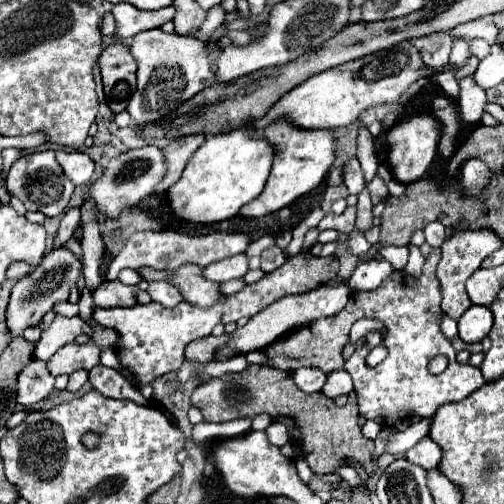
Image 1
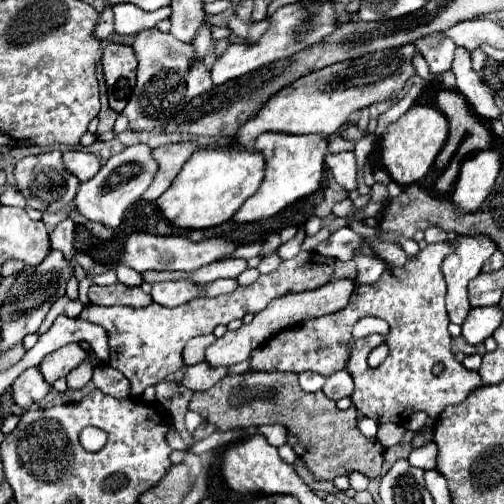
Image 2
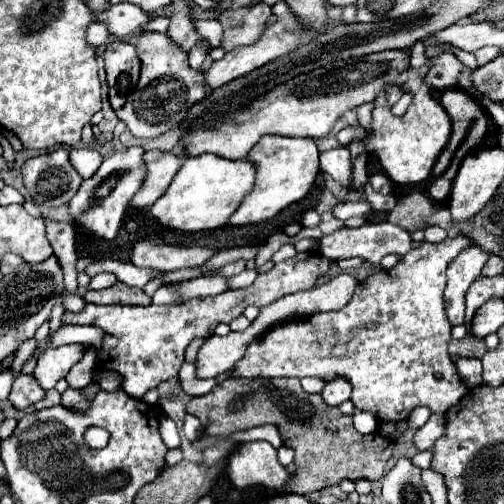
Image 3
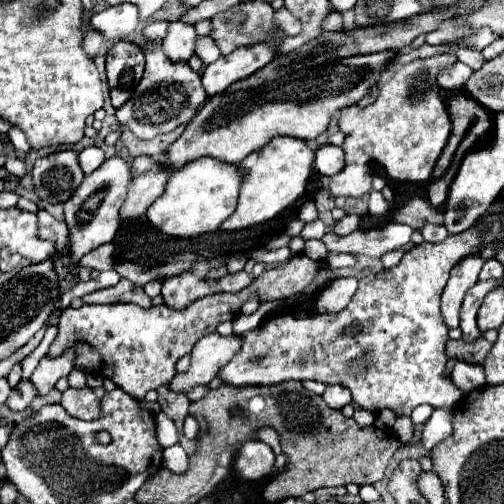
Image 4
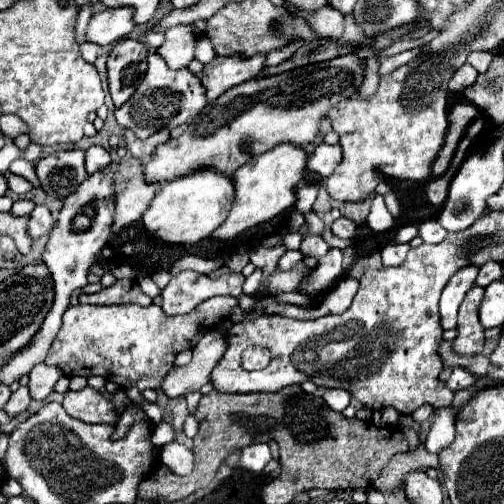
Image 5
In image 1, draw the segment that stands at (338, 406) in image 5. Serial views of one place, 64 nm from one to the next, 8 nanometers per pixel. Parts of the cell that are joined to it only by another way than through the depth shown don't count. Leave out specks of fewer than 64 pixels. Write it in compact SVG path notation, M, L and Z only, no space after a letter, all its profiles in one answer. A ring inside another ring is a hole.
M336 370L336 372L330 372L328 374L328 380L322 388L322 392L328 396L328 398L336 398L336 396L342 396L342 394L348 394L352 390L352 378L348 376L348 372L344 370Z

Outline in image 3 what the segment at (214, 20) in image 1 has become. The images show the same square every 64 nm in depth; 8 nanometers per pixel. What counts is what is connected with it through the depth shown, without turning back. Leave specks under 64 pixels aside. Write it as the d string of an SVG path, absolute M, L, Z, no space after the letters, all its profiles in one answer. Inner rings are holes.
M200 38L200 40L198 40L198 44L196 44L196 46L190 50L190 54L188 54L190 68L200 70L202 62L204 62L204 60L206 60L206 56L208 56L208 48L210 48L208 40L206 40L206 38Z

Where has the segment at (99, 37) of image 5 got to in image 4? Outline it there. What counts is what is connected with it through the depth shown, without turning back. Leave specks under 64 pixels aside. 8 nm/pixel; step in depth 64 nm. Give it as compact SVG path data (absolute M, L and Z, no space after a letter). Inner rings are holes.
M120 4L120 6L110 6L102 12L92 14L90 26L100 30L108 40L124 40L128 34L136 30L140 22L138 8L134 4Z

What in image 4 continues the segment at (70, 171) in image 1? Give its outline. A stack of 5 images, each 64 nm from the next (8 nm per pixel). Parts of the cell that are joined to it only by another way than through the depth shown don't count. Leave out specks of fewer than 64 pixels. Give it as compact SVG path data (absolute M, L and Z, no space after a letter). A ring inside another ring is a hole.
M90 146L90 148L84 148L78 152L78 162L80 162L80 168L82 172L88 176L92 170L96 170L102 162L106 160L104 152L96 146Z

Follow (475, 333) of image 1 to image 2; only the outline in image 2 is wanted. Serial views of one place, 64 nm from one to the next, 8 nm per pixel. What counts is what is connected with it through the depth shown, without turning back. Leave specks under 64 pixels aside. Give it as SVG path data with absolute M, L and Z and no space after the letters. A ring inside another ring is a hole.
M484 306L484 308L474 308L468 312L464 324L462 324L462 336L468 344L480 344L492 332L498 328L502 322L502 312L498 306Z

